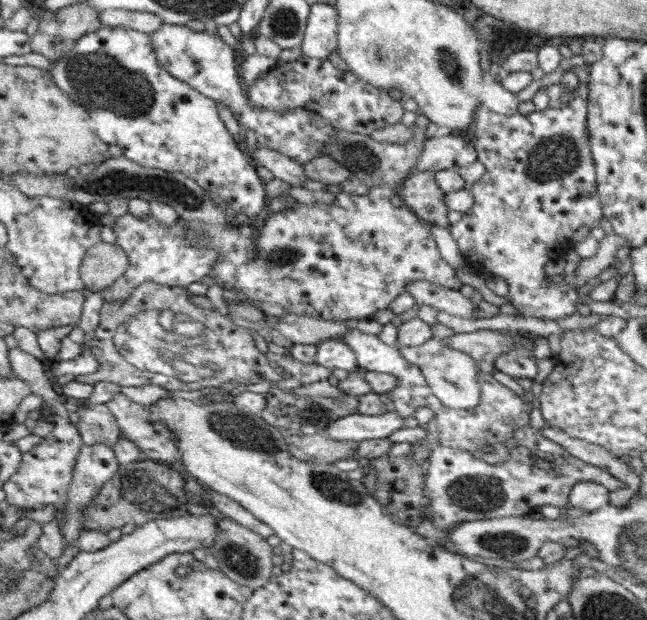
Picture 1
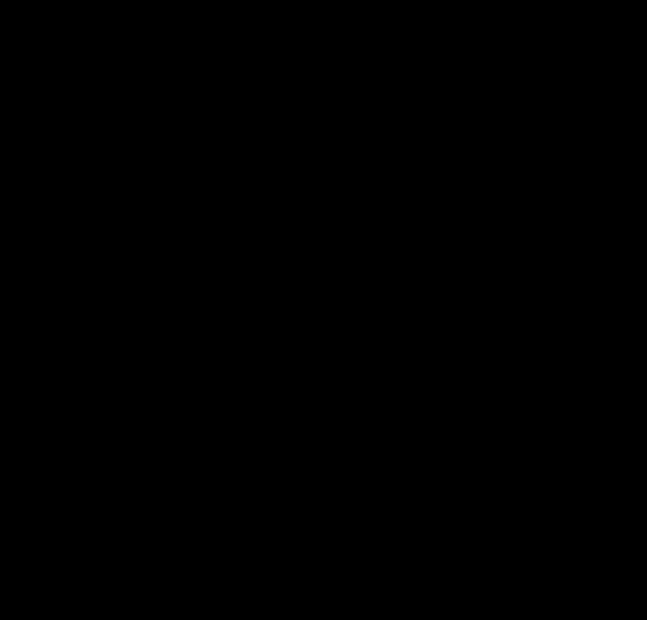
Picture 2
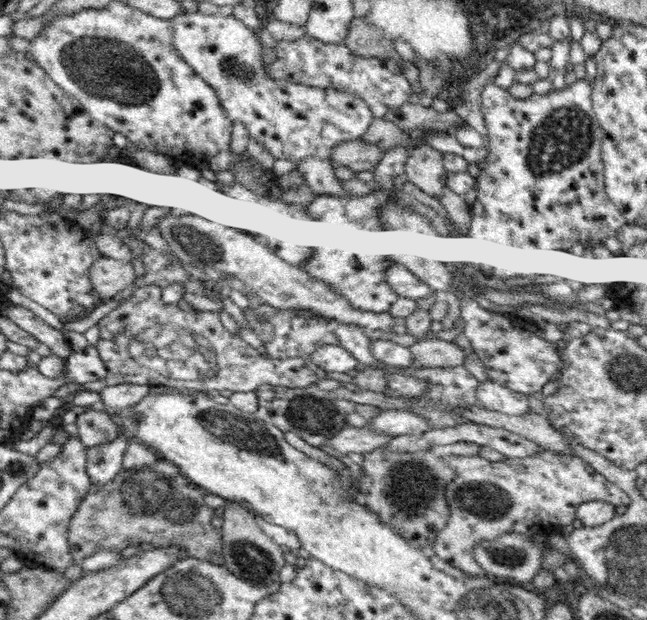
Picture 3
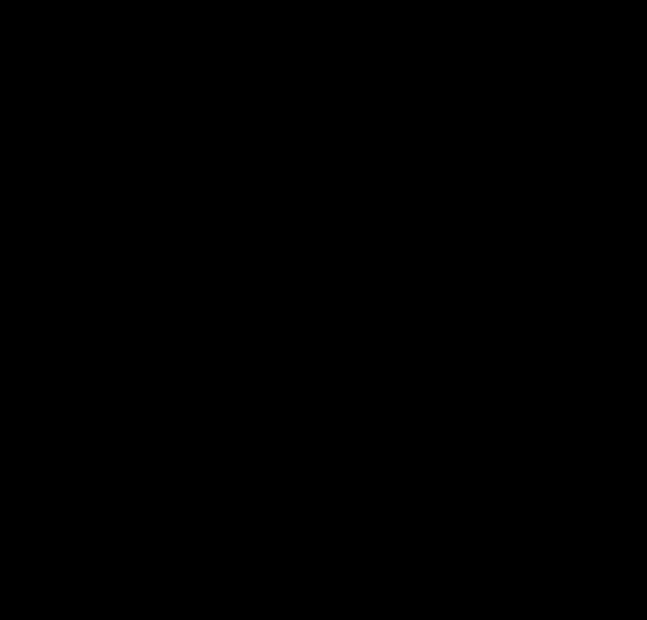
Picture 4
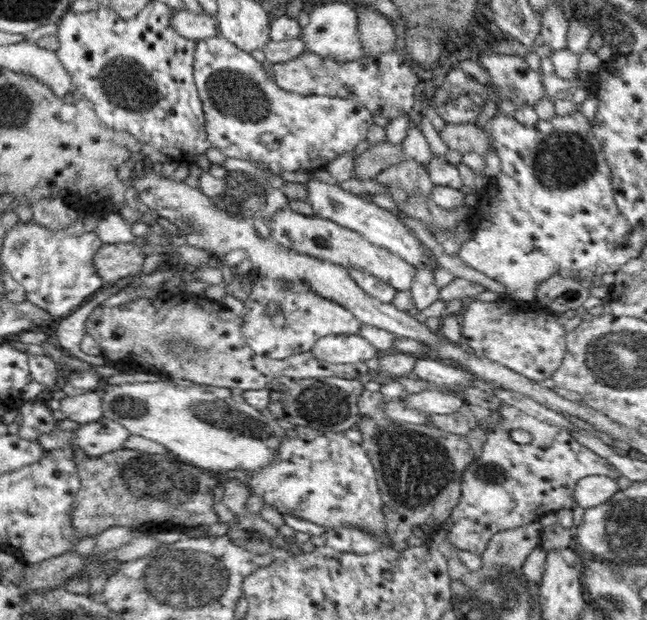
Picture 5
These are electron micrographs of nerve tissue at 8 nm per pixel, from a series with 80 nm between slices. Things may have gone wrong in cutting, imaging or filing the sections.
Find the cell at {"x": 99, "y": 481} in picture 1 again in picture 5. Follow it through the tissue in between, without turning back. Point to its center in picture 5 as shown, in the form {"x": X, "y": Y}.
{"x": 103, "y": 437}

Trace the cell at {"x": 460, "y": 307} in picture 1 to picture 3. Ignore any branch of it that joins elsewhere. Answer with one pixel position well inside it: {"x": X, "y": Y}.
{"x": 407, "y": 285}

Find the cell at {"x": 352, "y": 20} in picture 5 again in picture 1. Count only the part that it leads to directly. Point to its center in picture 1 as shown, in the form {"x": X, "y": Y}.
{"x": 320, "y": 41}

